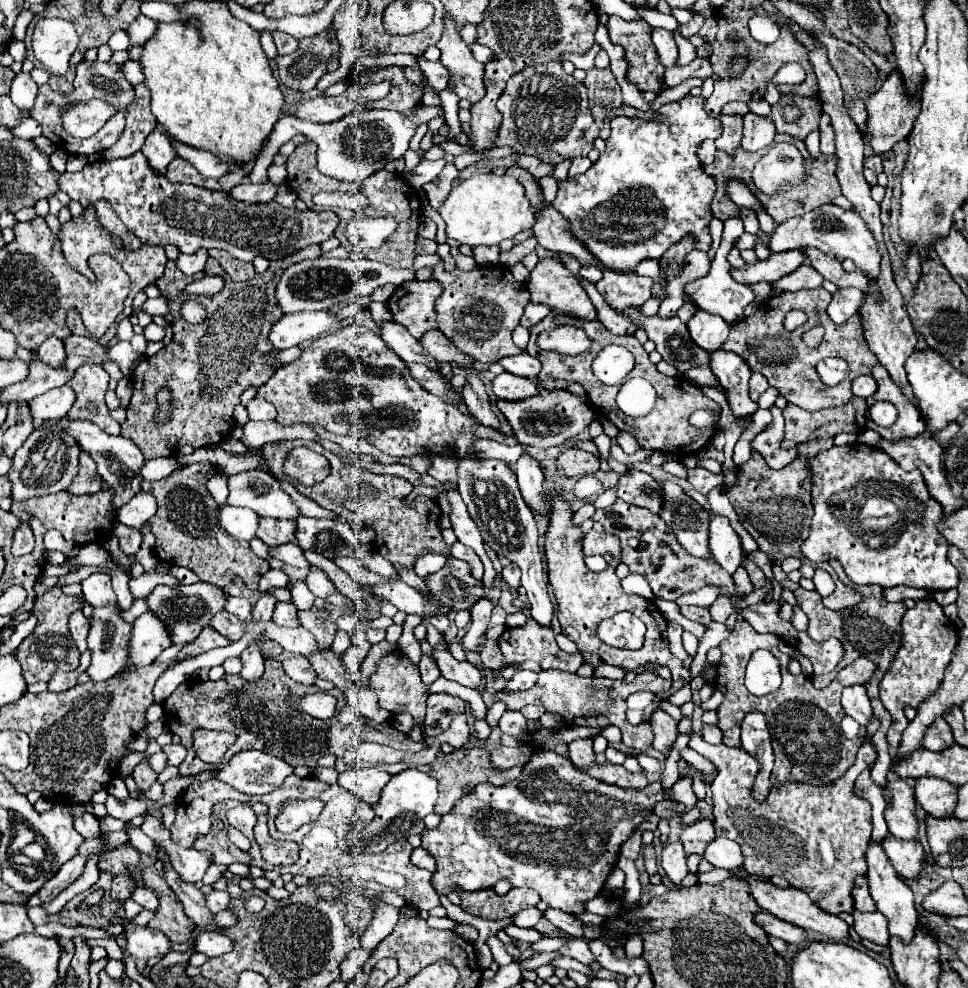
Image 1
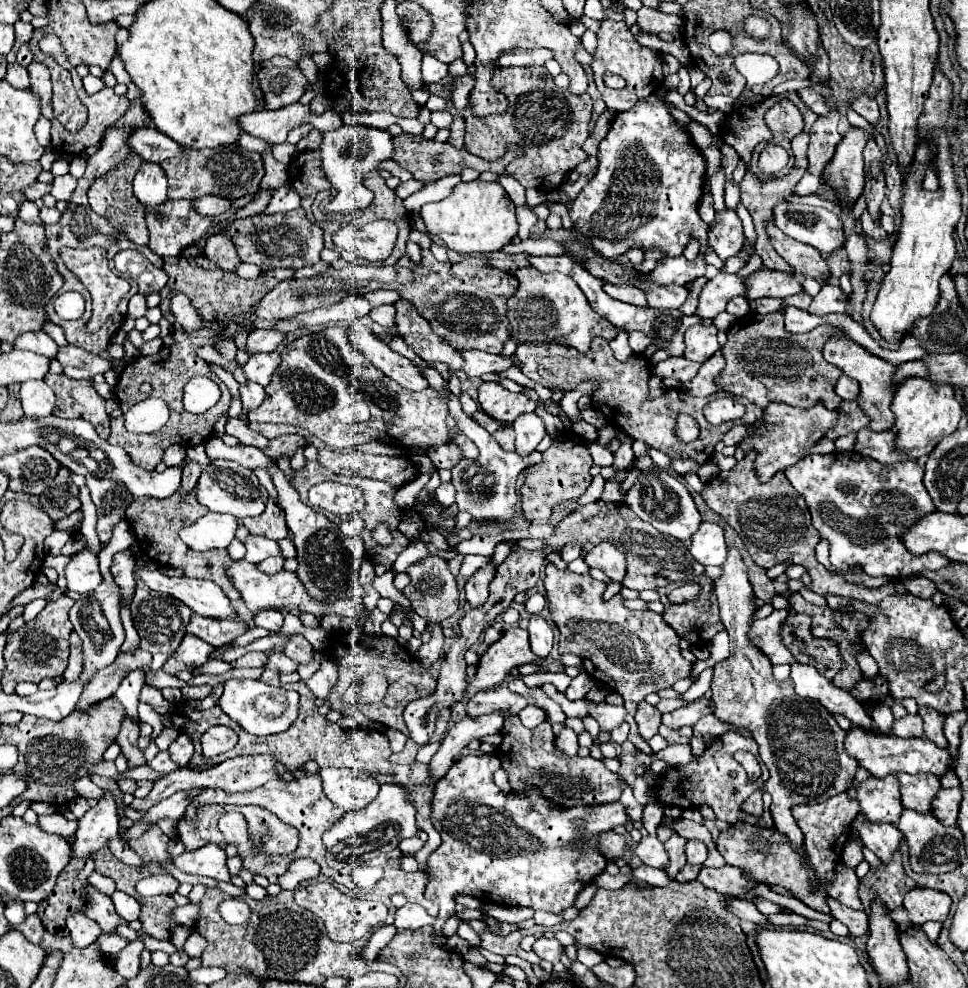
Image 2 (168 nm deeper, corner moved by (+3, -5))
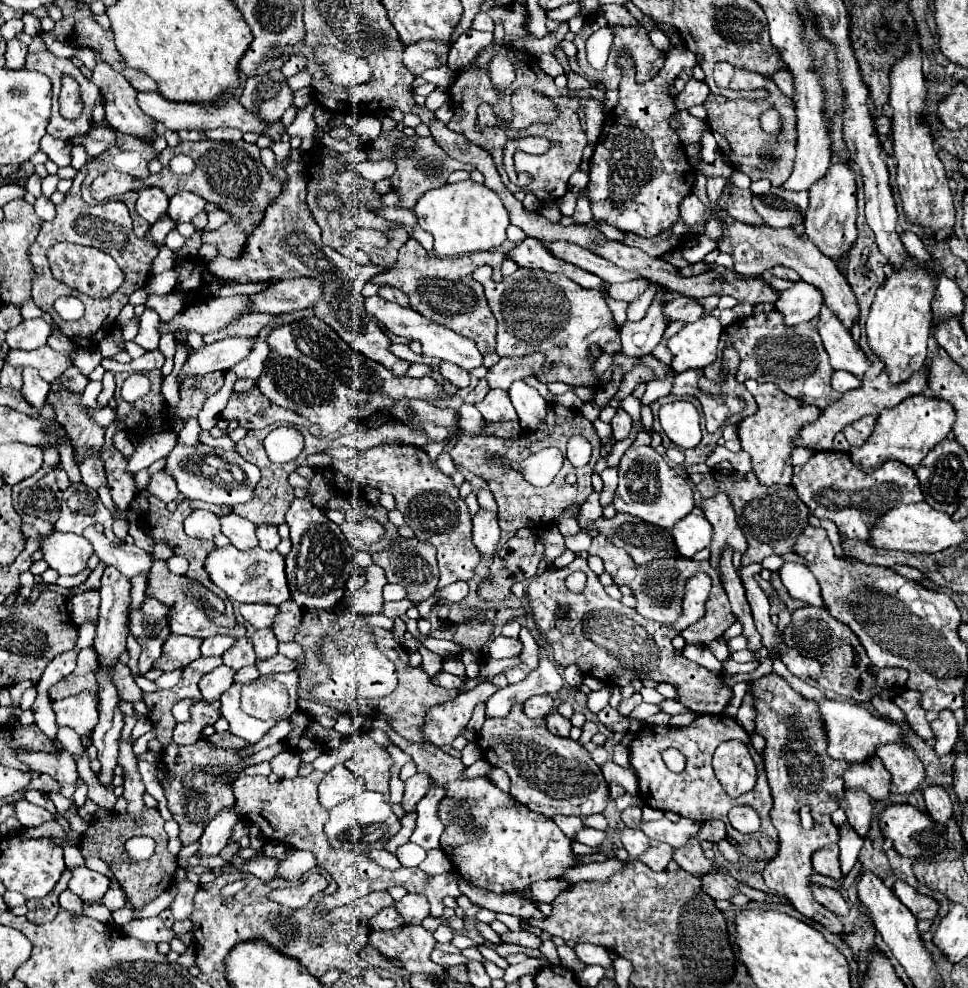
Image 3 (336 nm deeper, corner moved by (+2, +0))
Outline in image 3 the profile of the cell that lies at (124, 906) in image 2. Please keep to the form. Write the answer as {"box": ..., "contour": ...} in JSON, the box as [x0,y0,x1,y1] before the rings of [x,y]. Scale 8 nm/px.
{"box":[101,888,127,912],"contour":[[[109,888],[107,894],[103,896],[103,902],[101,904],[105,904],[111,912],[113,910],[119,910],[119,908],[125,908],[125,904],[127,904],[125,892],[121,888]]]}

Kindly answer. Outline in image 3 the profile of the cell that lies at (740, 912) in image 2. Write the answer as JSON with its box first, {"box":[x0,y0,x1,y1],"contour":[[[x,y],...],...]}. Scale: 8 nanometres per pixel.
{"box":[701,870,739,900],"contour":[[[717,870],[701,876],[701,890],[705,890],[715,900],[729,900],[733,894],[739,892],[737,888],[739,888],[739,882],[733,876],[721,874]]]}

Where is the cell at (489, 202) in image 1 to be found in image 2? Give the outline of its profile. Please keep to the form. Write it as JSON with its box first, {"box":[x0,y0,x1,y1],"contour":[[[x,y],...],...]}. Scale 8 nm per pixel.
{"box":[420,179,518,255],"contour":[[[480,179],[470,183],[460,181],[446,199],[424,205],[420,215],[424,217],[426,229],[438,235],[448,249],[470,255],[500,251],[518,233],[516,205],[512,203],[504,187],[500,183],[486,183]]]}

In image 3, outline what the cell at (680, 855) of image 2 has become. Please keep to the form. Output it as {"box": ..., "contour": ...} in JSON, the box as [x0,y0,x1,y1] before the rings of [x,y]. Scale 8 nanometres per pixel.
{"box":[639,840,673,872],"contour":[[[651,840],[651,846],[647,850],[647,854],[643,854],[643,858],[639,858],[643,864],[647,864],[651,870],[661,872],[667,868],[667,864],[671,862],[671,854],[673,854],[673,846],[667,846],[665,842],[655,842]]]}

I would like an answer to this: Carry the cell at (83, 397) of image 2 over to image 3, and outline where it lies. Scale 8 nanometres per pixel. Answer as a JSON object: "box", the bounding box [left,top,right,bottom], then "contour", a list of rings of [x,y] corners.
{"box":[49,380,105,464],"contour":[[[59,380],[51,384],[49,402],[55,408],[57,422],[65,428],[71,444],[73,444],[73,460],[75,464],[83,462],[91,454],[103,452],[105,430],[99,428],[87,414],[87,406],[79,404],[79,394],[71,394],[59,386]]]}

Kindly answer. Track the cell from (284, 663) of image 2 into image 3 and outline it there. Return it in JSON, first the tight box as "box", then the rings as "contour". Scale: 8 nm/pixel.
{"box":[251,628,277,660],"contour":[[[271,628],[255,630],[251,636],[251,642],[253,642],[255,654],[259,660],[265,660],[265,658],[271,658],[277,654],[277,638]]]}

